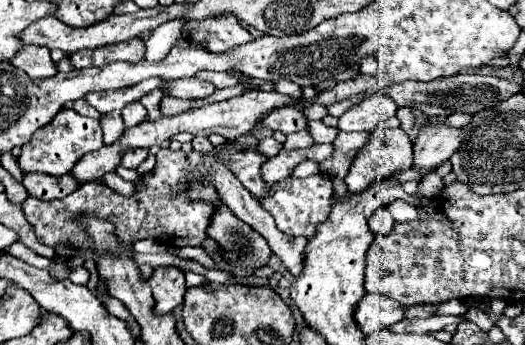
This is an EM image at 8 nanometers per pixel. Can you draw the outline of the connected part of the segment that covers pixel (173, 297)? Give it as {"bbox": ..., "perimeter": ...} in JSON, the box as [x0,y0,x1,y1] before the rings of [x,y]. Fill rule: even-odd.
{"bbox":[149,266,187,314],"perimeter":[[[175,266],[155,268],[149,278],[149,286],[155,298],[155,314],[167,314],[183,302],[183,294],[187,290],[185,276]]]}

